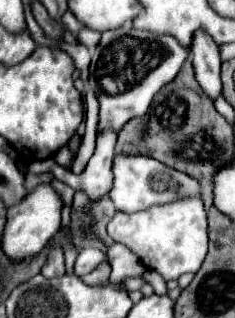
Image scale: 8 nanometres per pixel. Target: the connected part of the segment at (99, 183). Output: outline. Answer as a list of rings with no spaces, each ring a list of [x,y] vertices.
[[[97,128],[97,148],[95,154],[91,156],[87,168],[83,174],[75,176],[73,172],[65,170],[59,166],[53,158],[45,162],[31,162],[29,172],[33,174],[47,174],[51,172],[55,180],[65,182],[73,190],[85,190],[85,194],[93,200],[109,194],[111,190],[111,166],[115,158],[115,142],[117,142],[117,132],[113,128]]]

